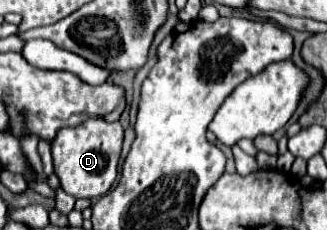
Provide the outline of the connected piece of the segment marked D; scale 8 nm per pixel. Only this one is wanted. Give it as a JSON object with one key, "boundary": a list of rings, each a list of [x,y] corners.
{"boundary":[[[89,118],[75,128],[61,128],[51,144],[55,174],[61,180],[61,188],[75,198],[101,198],[117,180],[117,168],[121,158],[123,128],[119,122],[107,122],[103,118]]]}

